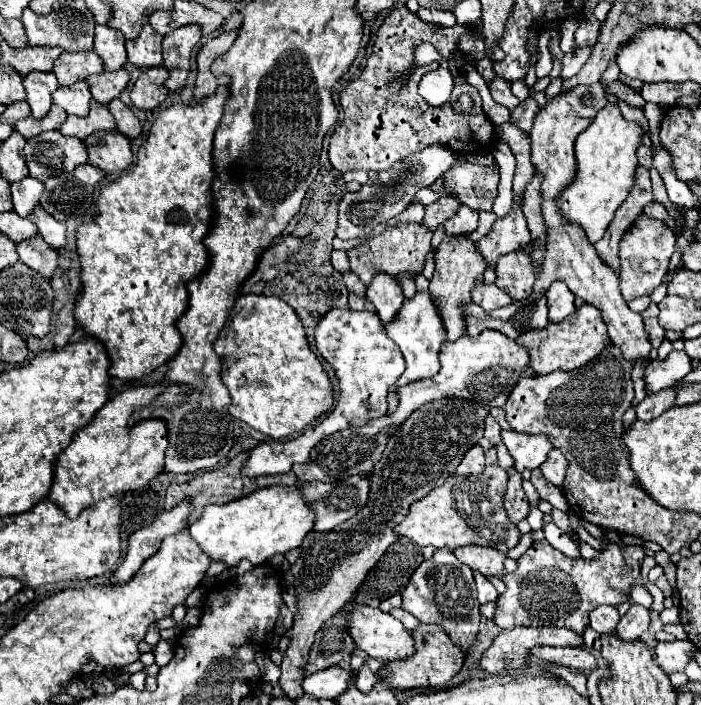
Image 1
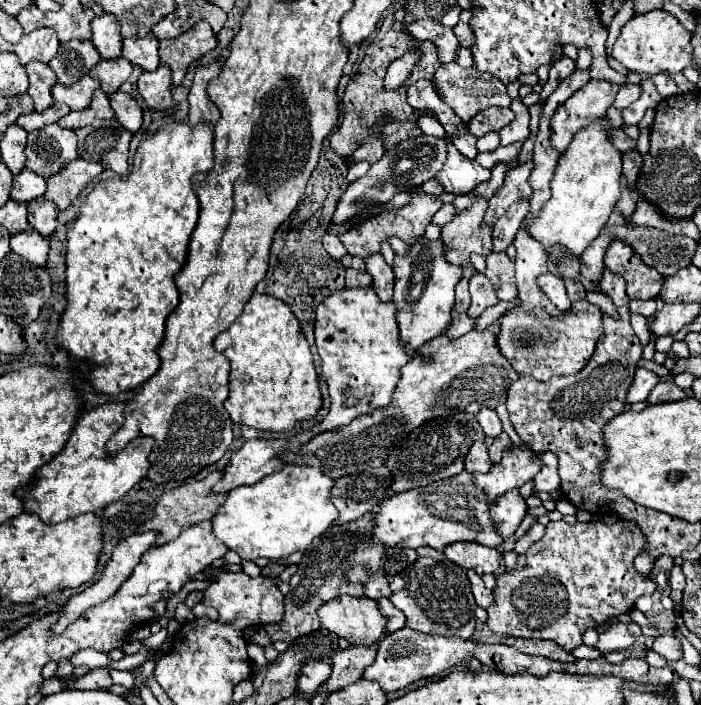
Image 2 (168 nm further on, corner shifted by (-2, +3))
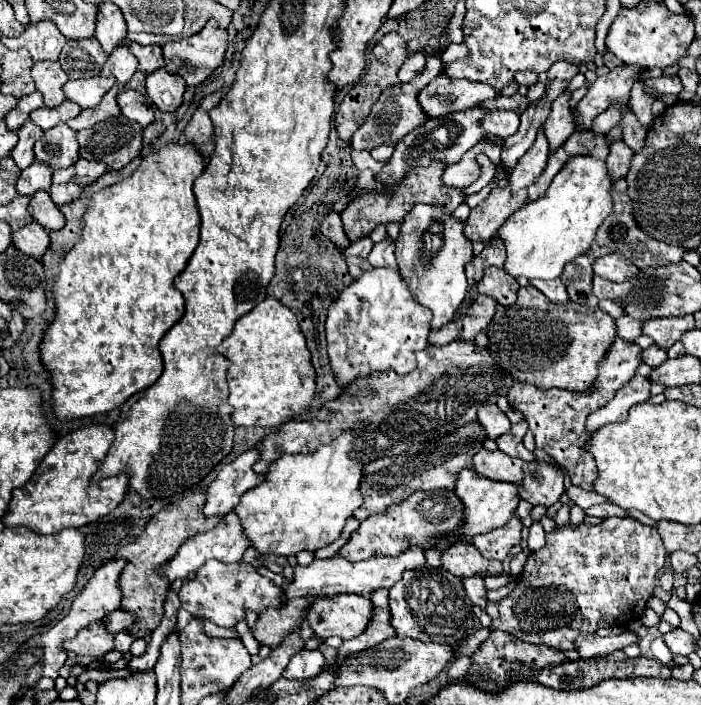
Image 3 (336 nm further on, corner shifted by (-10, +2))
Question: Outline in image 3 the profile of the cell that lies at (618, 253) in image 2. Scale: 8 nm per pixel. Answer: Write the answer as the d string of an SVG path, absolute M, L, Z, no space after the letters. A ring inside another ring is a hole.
M607 254L593 262L593 272L611 282L625 282L639 274L639 268L621 254Z

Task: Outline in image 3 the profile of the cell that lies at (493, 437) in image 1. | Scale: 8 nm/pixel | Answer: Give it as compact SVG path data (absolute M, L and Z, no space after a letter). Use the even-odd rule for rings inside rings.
M485 404L485 406L481 406L479 412L477 412L477 418L479 418L479 422L485 426L487 434L489 434L493 440L499 438L501 434L509 432L509 428L511 428L509 418L505 416L505 412L499 410L497 404Z

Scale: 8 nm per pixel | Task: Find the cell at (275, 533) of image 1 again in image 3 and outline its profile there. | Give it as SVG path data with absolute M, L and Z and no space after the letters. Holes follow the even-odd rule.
M345 430L337 440L309 454L281 454L269 466L263 484L245 492L235 512L259 554L295 556L301 550L313 552L339 538L345 520L363 504L363 494L359 492L363 462L353 462L347 456L355 450L361 432Z

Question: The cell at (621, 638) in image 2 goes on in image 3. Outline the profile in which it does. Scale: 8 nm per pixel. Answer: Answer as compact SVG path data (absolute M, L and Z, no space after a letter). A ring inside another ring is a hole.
M621 632L617 636L605 636L605 638L597 634L587 634L587 636L579 636L579 640L575 642L575 650L581 658L597 658L611 654L613 650L621 650L633 642L639 642L639 638L631 632Z

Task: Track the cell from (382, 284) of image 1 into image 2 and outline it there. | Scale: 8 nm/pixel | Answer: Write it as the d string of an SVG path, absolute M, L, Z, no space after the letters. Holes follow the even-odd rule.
M375 253L365 259L367 263L367 273L373 279L373 289L381 301L391 301L393 299L393 285L395 285L395 275L393 269L385 263L385 259Z

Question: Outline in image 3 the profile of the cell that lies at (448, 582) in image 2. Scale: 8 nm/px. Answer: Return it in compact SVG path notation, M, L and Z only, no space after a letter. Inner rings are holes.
M443 568L409 570L389 590L391 598L391 626L399 638L415 638L423 642L443 642L457 646L465 636L475 630L473 604L463 590L461 578L445 572Z

